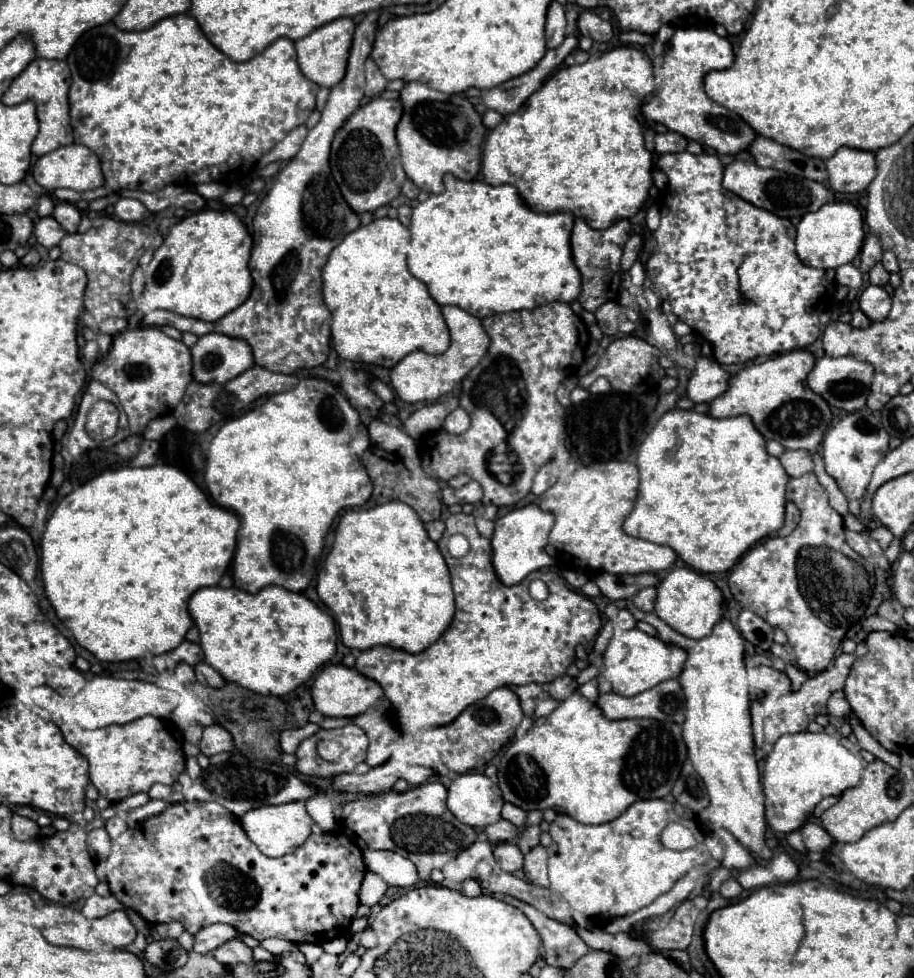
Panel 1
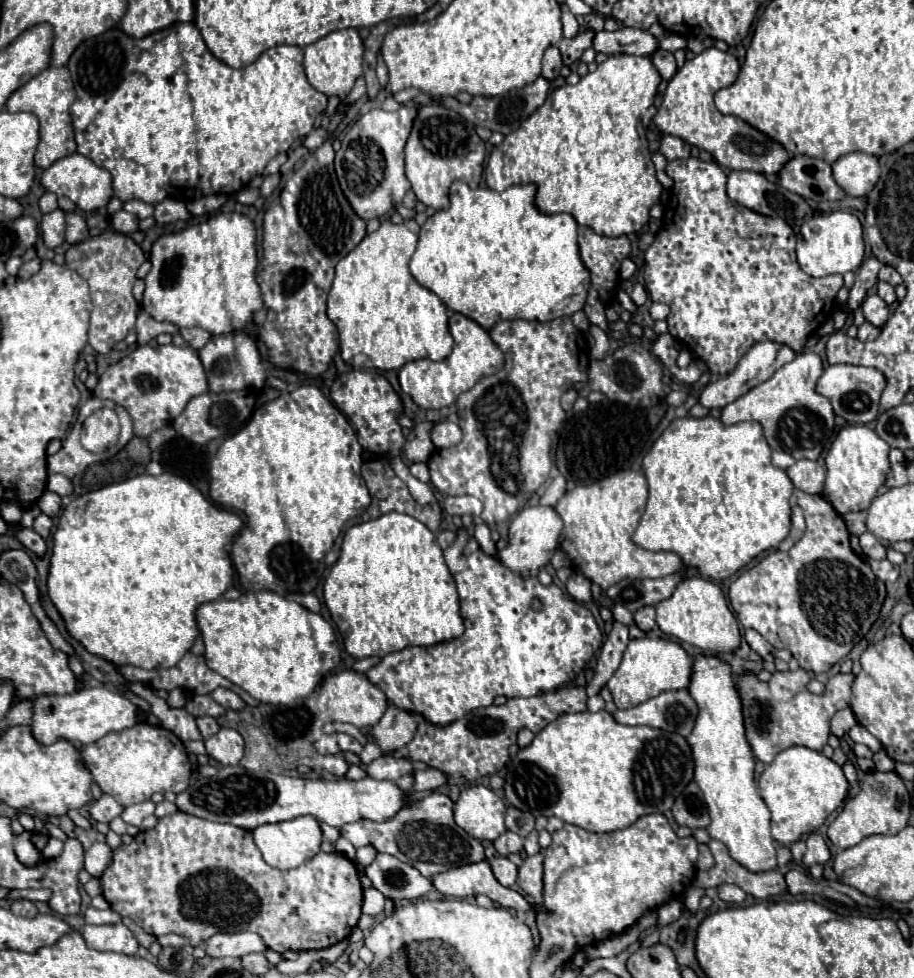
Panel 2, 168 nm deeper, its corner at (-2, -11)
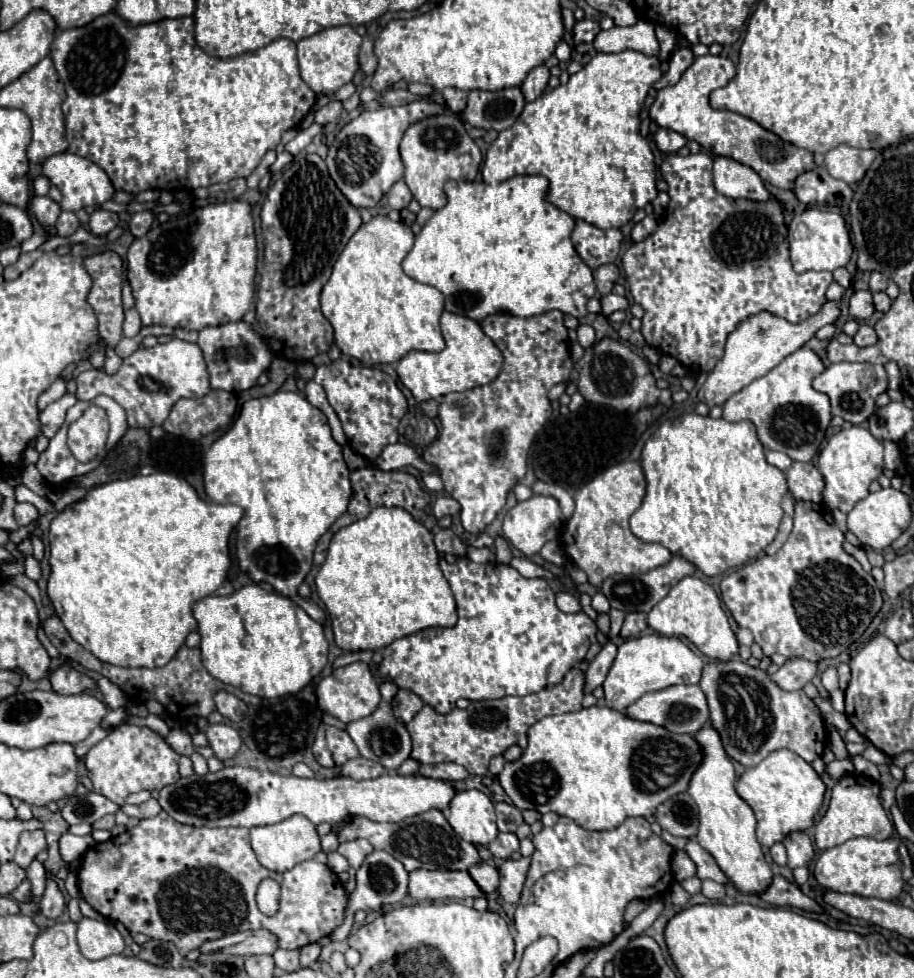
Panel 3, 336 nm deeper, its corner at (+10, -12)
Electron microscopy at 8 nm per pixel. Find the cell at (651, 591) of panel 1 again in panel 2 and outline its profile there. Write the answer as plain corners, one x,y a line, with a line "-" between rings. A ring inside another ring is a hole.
641,607
639,611
635,611
635,623
641,631
649,633
649,631
657,631
657,623
655,623
655,607

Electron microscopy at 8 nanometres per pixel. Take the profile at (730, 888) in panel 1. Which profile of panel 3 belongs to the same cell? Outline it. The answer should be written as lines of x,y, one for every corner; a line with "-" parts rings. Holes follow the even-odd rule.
705,880
703,882
703,896
707,896
709,900
723,900
725,898
725,886
717,884
713,880

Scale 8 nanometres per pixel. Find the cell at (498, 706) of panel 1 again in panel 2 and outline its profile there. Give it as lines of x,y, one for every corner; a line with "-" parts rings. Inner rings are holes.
561,687
529,699
507,699
505,705
475,709
467,713
463,719
457,719
443,727
423,721
417,727
413,741
407,745
407,751
413,761
421,761
429,767
447,773
449,783
463,785
477,777
491,775
503,769
505,763
509,761
509,747
517,743
519,729
527,727
533,733
539,733
555,717
579,711
587,711
585,687

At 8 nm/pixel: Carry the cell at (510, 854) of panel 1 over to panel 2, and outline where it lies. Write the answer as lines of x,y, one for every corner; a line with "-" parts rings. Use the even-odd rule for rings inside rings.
495,855
493,859
489,859
491,871
495,875
495,879
503,885
503,887
511,887
517,881
517,865
513,865
507,857

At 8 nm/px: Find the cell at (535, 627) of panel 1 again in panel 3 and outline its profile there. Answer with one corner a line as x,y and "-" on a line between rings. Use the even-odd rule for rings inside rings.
439,558
443,576
447,578
455,602
459,620
455,628
429,628
417,634
405,636
383,648
383,660
373,670
377,684
391,682
401,690
417,694
427,706
439,714
449,714
459,698
467,700
495,700
503,696
527,696
547,686
559,684
565,674
583,660
589,646
595,642
595,622
579,612
565,614
555,604
555,592
543,578
523,578
513,566
505,564
475,564
469,558
459,558
449,564

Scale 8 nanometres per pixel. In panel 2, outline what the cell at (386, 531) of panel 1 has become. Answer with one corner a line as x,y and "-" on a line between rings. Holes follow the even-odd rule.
391,511
387,515
381,515
379,519
371,519
347,529
341,545
341,555
331,567
323,589
325,603
343,635
345,649
357,659
373,655
385,657
387,653
401,651
411,645
427,647
441,641
451,641
465,631
455,579
445,565
443,551
437,543
435,533
429,531
421,521
405,513

